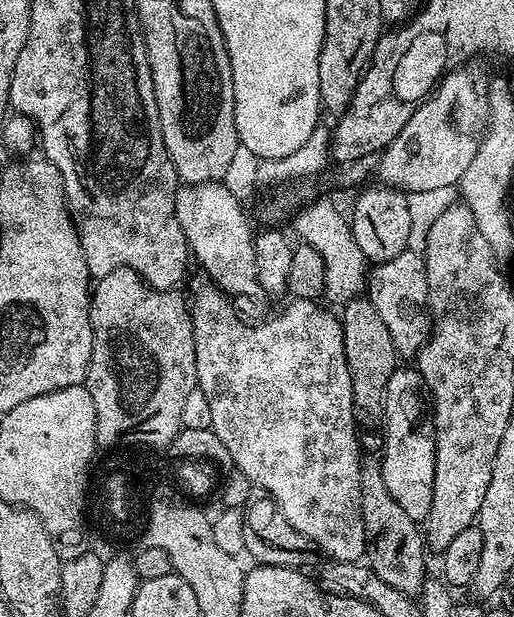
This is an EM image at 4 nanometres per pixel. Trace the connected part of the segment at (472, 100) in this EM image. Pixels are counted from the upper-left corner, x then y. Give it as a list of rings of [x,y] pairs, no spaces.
[[[478,63],[447,73],[433,94],[414,110],[408,123],[404,123],[400,135],[396,135],[390,146],[382,150],[377,180],[407,194],[437,189],[446,191],[449,185],[457,186],[464,171],[468,171],[468,163],[476,159],[478,145],[488,129],[487,84],[488,77],[482,74]]]

